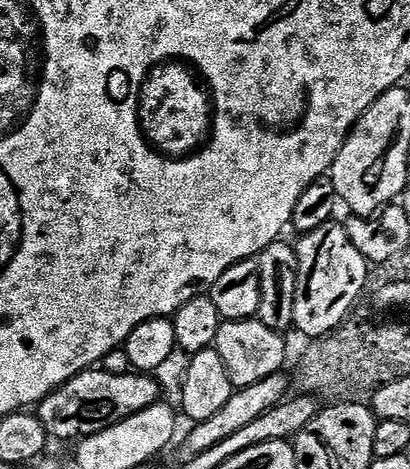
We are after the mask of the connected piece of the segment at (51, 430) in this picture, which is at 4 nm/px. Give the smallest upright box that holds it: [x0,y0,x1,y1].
[36,367,160,441]

